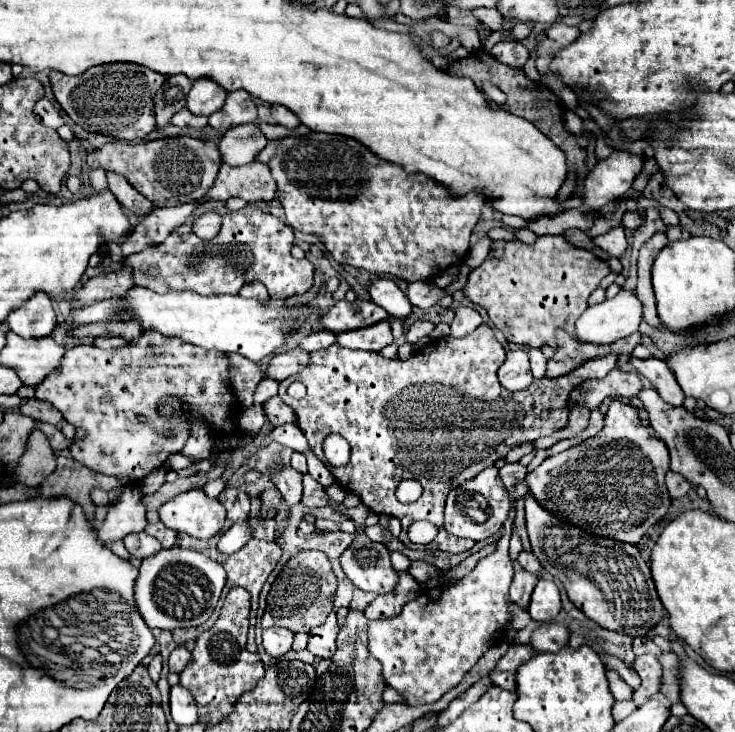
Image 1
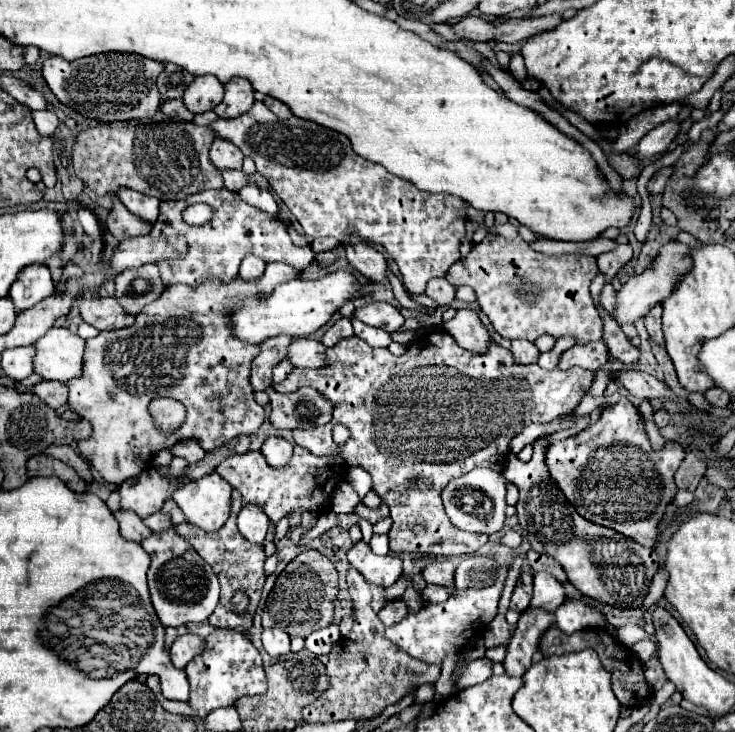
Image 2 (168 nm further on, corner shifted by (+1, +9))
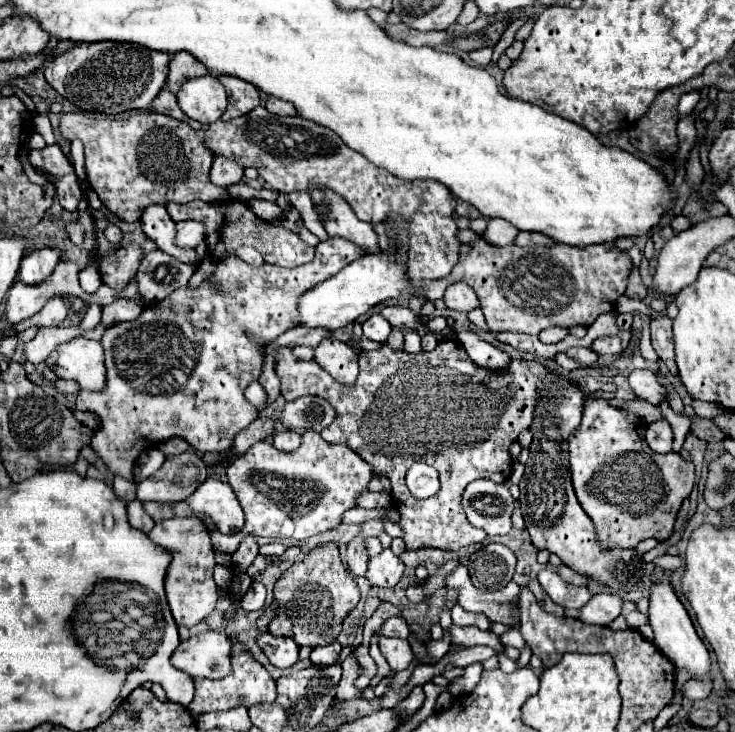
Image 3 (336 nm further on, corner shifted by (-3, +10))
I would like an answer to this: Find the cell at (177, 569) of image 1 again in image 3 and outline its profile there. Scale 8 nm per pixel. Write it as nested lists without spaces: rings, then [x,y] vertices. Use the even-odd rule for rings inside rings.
[[[176,517],[176,519],[166,519],[154,525],[154,529],[148,533],[150,541],[164,547],[166,551],[172,553],[172,561],[166,571],[166,599],[172,611],[172,617],[176,625],[192,627],[200,621],[204,621],[212,611],[218,601],[218,591],[216,583],[212,579],[212,571],[216,567],[214,561],[214,549],[208,537],[208,531],[202,525],[198,517]]]

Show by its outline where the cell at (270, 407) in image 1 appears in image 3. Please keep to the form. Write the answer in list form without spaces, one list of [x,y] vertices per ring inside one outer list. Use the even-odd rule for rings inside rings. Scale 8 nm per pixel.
[[[304,395],[288,401],[278,417],[278,421],[292,431],[322,431],[336,417],[332,405],[318,395]]]

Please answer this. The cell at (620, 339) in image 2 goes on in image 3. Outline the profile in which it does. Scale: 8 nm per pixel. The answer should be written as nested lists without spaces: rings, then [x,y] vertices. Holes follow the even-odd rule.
[[[612,335],[612,337],[600,337],[592,343],[592,349],[598,353],[598,355],[622,355],[624,349],[622,349],[622,343],[620,343],[620,337],[618,335]]]

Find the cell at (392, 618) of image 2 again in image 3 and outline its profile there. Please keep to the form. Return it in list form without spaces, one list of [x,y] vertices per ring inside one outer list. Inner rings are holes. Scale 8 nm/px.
[[[398,615],[398,617],[390,617],[390,619],[384,621],[382,633],[384,633],[386,637],[402,637],[402,639],[406,639],[406,637],[410,635],[410,627],[408,627],[408,623],[404,621],[404,617]]]

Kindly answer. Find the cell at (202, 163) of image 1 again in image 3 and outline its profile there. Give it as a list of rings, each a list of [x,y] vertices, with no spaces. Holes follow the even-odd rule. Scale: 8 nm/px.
[[[81,111],[62,115],[60,129],[66,139],[72,137],[82,139],[84,153],[86,153],[86,173],[90,175],[88,179],[90,187],[98,193],[100,201],[124,221],[138,221],[142,209],[150,203],[166,205],[168,201],[190,203],[194,199],[214,201],[214,197],[216,199],[230,197],[228,189],[214,187],[214,183],[210,181],[210,165],[214,157],[210,157],[210,149],[206,149],[204,131],[192,129],[184,121],[164,117],[152,111],[134,111],[134,113],[122,113],[112,117],[100,113],[86,112],[85,114]]]

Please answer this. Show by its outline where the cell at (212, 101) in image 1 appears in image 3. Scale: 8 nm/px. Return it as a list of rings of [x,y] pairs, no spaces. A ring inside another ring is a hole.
[[[212,75],[186,81],[176,93],[176,99],[180,109],[190,119],[200,121],[202,125],[220,119],[228,105],[228,97],[222,83]]]

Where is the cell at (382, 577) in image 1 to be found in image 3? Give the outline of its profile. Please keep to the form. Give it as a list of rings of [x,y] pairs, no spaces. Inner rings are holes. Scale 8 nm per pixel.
[[[384,549],[380,555],[370,557],[366,579],[378,587],[394,587],[404,573],[404,563],[390,549]]]

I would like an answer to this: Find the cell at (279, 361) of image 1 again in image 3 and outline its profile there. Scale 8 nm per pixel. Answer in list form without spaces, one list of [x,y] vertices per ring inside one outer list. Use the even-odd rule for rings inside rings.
[[[334,339],[322,341],[318,347],[314,347],[314,361],[340,383],[356,381],[358,353],[342,341]]]

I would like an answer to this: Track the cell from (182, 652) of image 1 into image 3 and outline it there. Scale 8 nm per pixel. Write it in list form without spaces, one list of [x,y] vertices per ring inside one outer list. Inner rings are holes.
[[[204,631],[180,641],[172,665],[192,677],[224,677],[230,671],[230,639],[222,631]]]

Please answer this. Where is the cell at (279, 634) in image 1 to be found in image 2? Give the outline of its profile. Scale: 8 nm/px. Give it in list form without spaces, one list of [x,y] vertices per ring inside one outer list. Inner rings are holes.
[[[276,628],[264,630],[262,632],[262,644],[264,644],[264,650],[272,658],[278,658],[278,656],[290,652],[290,636],[284,630],[276,630]]]

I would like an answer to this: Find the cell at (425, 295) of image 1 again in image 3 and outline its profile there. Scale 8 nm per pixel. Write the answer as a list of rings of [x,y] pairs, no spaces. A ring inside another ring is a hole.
[[[466,283],[448,285],[442,299],[448,309],[456,309],[456,311],[472,311],[474,307],[478,307],[478,297]]]

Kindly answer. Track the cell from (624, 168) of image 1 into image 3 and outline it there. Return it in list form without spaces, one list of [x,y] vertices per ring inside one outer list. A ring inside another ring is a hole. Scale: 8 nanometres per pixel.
[[[696,91],[686,93],[686,95],[680,99],[680,103],[678,103],[678,113],[680,113],[680,117],[688,117],[688,115],[694,111],[698,99],[700,99],[700,93],[696,93]]]

